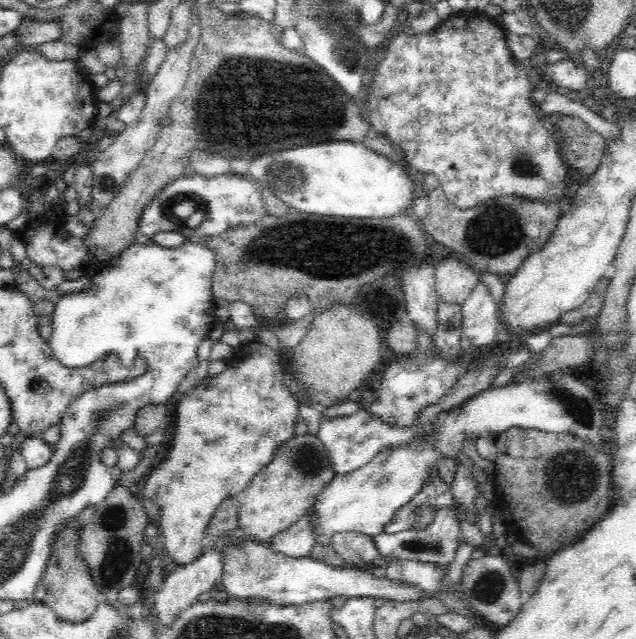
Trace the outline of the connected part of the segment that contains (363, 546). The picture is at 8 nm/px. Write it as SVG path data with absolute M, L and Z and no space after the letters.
M336 533L330 545L343 560L343 567L353 567L356 563L362 566L380 556L373 538L362 533Z

